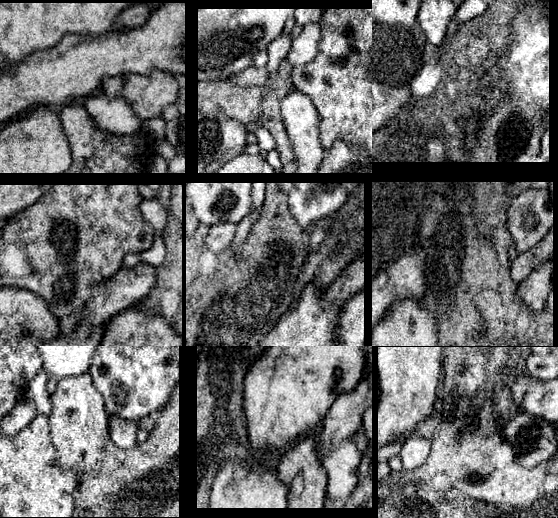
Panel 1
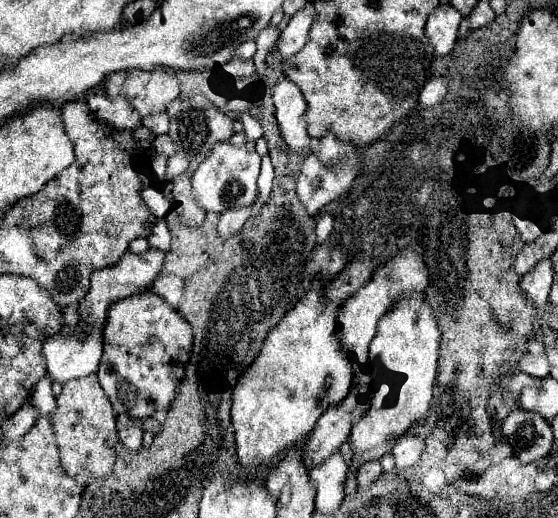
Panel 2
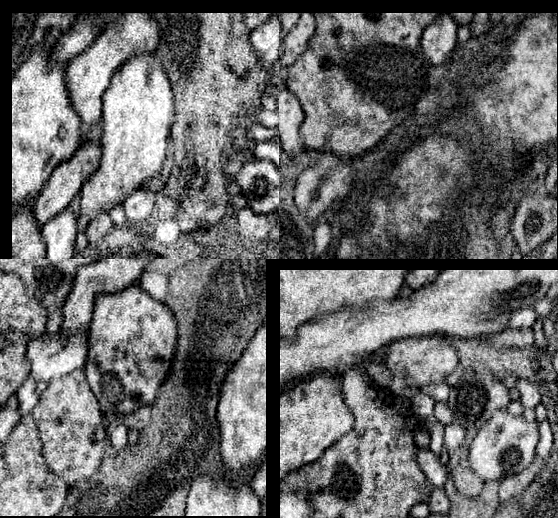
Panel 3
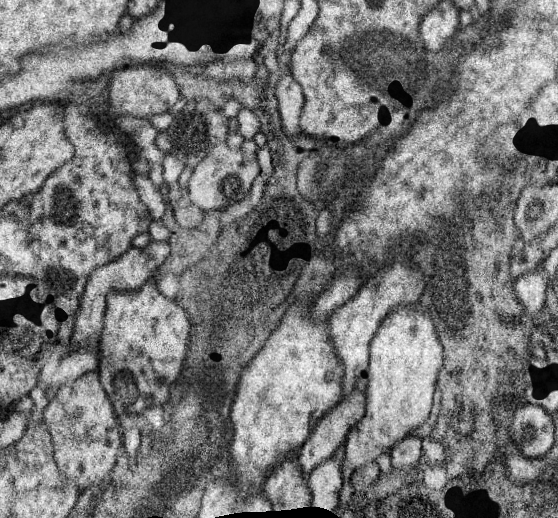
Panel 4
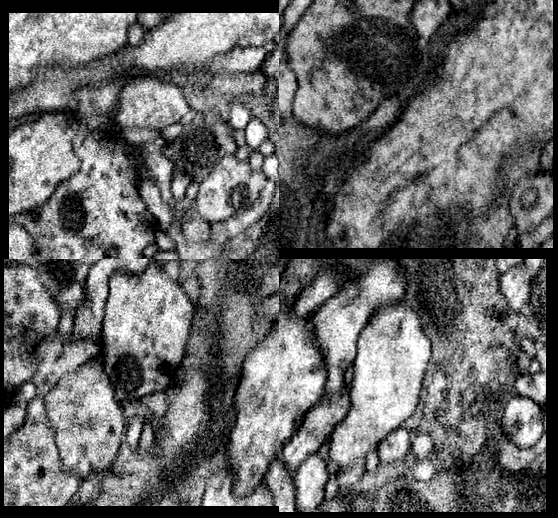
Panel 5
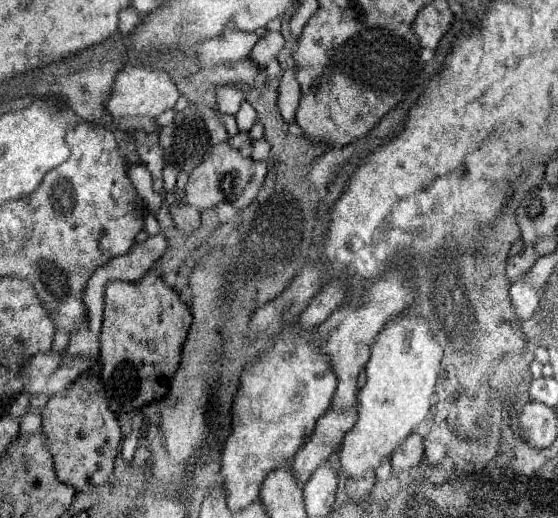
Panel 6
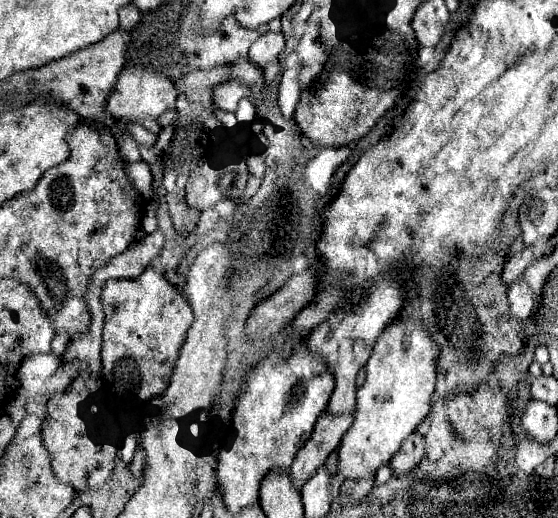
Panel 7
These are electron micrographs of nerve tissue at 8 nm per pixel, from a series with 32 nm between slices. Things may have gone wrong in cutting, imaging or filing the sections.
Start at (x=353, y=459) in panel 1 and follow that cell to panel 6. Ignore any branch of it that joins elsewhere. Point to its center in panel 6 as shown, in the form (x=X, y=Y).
(x=320, y=494)

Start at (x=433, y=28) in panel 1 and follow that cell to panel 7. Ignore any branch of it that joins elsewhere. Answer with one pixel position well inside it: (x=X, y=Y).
(x=430, y=23)

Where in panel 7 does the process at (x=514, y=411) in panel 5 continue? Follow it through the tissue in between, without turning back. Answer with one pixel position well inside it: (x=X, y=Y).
(x=540, y=422)

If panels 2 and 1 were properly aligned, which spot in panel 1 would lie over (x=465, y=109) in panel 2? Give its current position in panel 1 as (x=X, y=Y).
(x=455, y=98)

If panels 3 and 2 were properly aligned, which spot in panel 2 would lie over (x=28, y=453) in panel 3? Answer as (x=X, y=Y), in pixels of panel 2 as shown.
(x=42, y=455)

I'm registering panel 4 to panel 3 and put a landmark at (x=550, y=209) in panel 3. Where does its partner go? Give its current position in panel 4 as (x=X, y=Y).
(x=552, y=197)

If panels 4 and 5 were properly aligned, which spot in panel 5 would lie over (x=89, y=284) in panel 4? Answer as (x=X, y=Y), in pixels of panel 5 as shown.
(x=92, y=272)

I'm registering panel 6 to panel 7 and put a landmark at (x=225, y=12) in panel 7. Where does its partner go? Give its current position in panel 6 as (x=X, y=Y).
(x=225, y=12)

